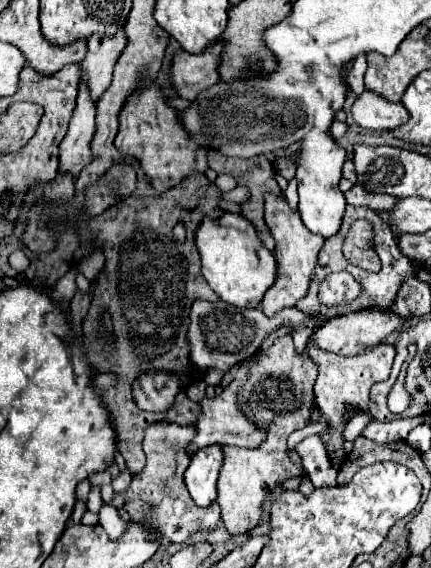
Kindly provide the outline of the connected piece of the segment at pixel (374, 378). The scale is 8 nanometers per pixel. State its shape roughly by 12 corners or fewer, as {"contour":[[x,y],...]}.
{"contour":[[308,343],[316,403],[342,431],[350,407],[390,377],[396,351],[380,344],[345,357]]}

